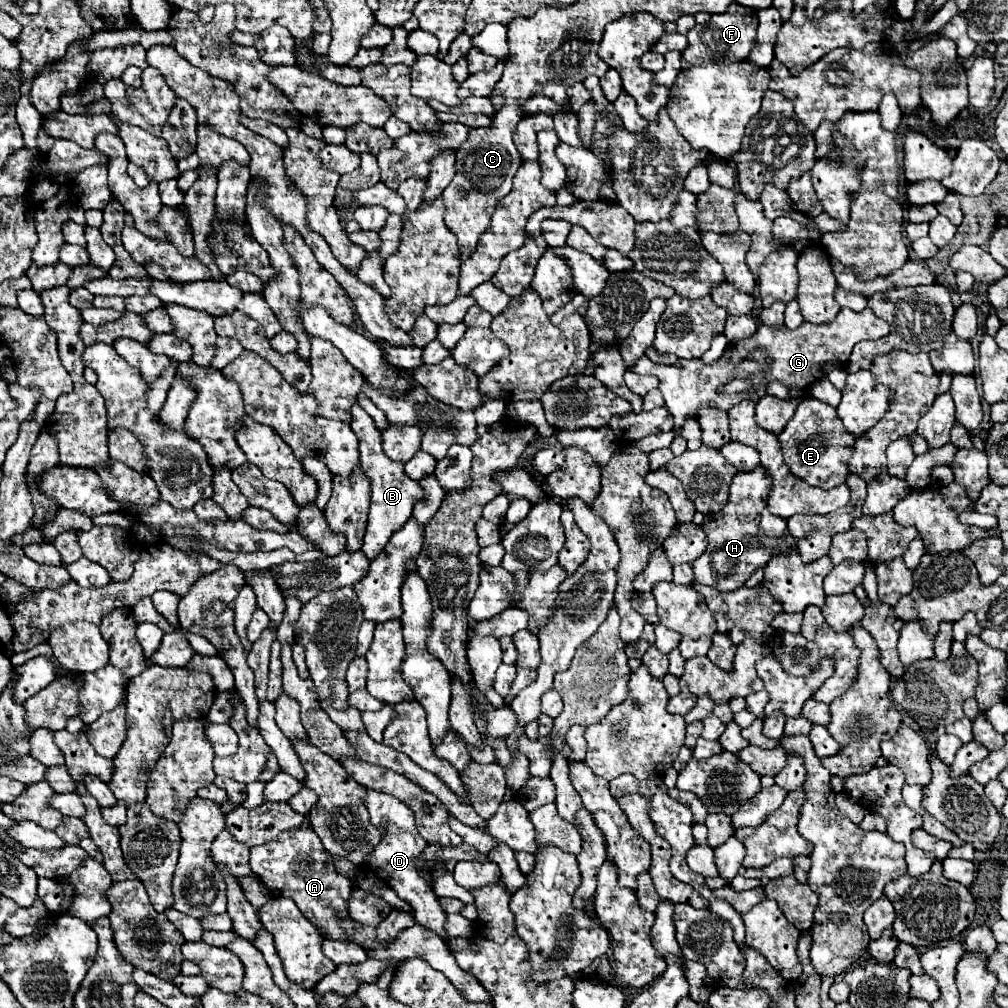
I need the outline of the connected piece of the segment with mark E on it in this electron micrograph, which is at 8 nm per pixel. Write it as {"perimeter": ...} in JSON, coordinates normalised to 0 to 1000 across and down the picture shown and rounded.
{"perimeter":[[[805,393],[799,395],[791,403],[789,413],[783,417],[779,427],[773,431],[773,438],[783,466],[795,476],[799,476],[801,480],[822,486],[838,478],[842,470],[842,452],[846,448],[848,433],[838,429],[830,413],[830,407],[826,403],[809,397]]]}

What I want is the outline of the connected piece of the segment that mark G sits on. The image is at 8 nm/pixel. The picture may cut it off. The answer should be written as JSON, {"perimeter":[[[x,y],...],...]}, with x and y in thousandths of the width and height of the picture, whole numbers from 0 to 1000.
{"perimeter":[[[834,306],[830,315],[822,321],[803,321],[797,319],[791,327],[783,327],[781,323],[761,323],[755,321],[751,325],[751,329],[747,331],[747,335],[743,337],[733,337],[733,339],[725,339],[719,347],[719,351],[709,359],[709,361],[695,361],[693,357],[674,357],[672,361],[660,363],[647,359],[642,353],[636,353],[636,357],[628,363],[628,367],[632,371],[646,371],[654,375],[654,387],[660,395],[660,405],[664,407],[664,411],[670,417],[668,429],[674,431],[678,425],[678,419],[684,415],[691,415],[695,405],[705,403],[705,405],[713,405],[713,407],[723,407],[727,401],[733,401],[735,397],[753,397],[755,393],[759,393],[759,383],[767,377],[773,377],[779,383],[793,383],[793,385],[801,385],[805,379],[818,373],[818,363],[820,359],[826,365],[836,365],[842,359],[844,347],[850,339],[854,337],[870,337],[874,333],[878,333],[882,329],[882,321],[878,317],[874,317],[872,313],[868,313],[862,306],[858,306],[856,310],[846,310],[842,306]]]}

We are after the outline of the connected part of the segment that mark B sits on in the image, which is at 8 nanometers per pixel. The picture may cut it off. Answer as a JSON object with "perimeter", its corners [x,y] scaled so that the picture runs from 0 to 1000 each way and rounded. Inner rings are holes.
{"perimeter":[[[352,401],[348,405],[348,427],[356,435],[356,458],[358,464],[362,466],[366,478],[368,478],[368,504],[366,504],[366,518],[364,518],[364,528],[362,528],[362,538],[360,538],[360,548],[366,556],[372,556],[384,542],[386,534],[408,514],[410,502],[422,494],[422,486],[416,478],[408,476],[398,458],[390,458],[382,452],[380,448],[380,437],[378,429],[374,427],[372,419],[368,413]]]}

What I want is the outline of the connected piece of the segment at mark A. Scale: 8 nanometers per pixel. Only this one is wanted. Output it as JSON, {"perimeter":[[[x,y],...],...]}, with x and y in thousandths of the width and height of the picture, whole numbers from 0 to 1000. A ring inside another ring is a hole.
{"perimeter":[[[303,817],[303,821],[281,825],[275,833],[249,841],[247,859],[265,877],[269,889],[289,891],[295,897],[295,901],[314,919],[318,929],[344,933],[342,925],[338,925],[338,919],[334,917],[334,911],[336,911],[334,905],[344,907],[348,873],[342,869],[336,869],[334,865],[330,865],[330,861],[326,861],[326,847],[322,845],[309,817]]]}

